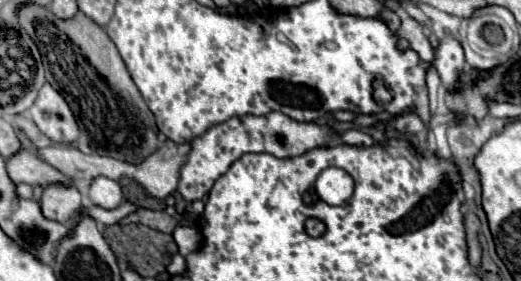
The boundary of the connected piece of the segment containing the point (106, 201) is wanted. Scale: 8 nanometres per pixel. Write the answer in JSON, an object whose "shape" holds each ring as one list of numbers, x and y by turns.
{"shape":[[99,176,89,186,89,200,105,210,113,210,123,202,121,186,115,180,109,180,105,176]]}

